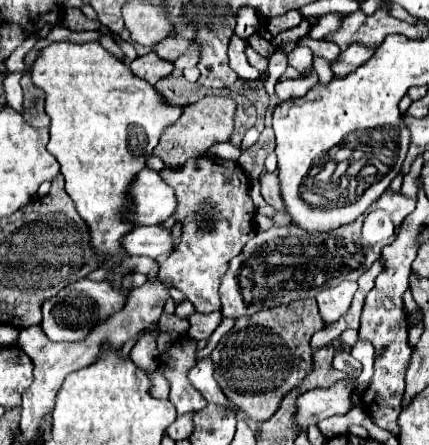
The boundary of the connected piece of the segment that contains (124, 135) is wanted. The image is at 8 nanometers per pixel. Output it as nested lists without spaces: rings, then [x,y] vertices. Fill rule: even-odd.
[[[50,43],[32,63],[30,77],[32,85],[46,95],[44,111],[50,117],[48,151],[62,167],[60,173],[66,179],[66,193],[88,223],[96,251],[104,259],[114,259],[122,251],[120,239],[132,229],[130,223],[118,219],[118,213],[128,203],[128,185],[158,145],[162,131],[174,125],[182,109],[166,103],[154,85],[134,77],[130,67],[100,43]],[[134,129],[144,131],[142,155],[130,151],[130,133]]]

